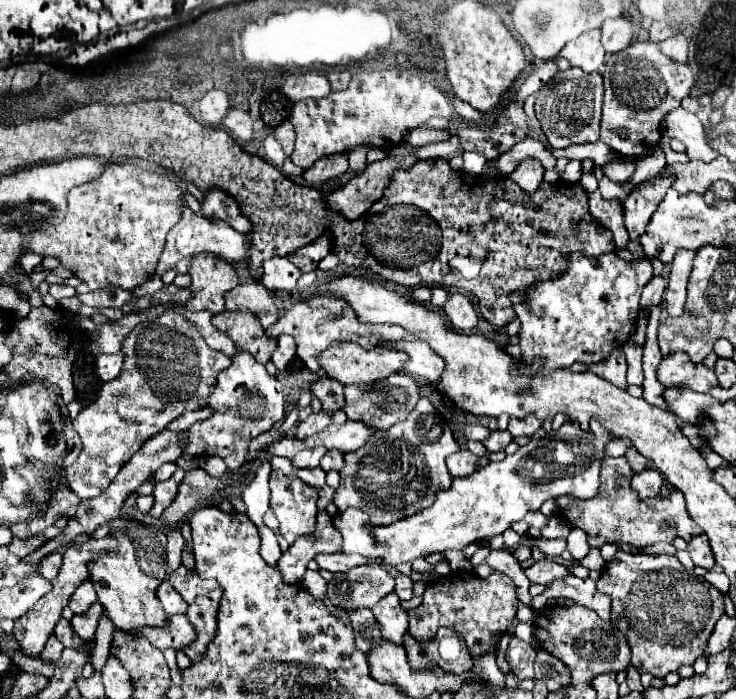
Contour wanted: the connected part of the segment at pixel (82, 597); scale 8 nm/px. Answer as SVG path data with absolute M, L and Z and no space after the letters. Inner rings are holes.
M86 580L86 582L82 582L82 584L74 590L68 606L70 606L70 610L72 610L74 614L84 614L84 612L92 606L94 600L96 600L94 586L90 584L90 580Z

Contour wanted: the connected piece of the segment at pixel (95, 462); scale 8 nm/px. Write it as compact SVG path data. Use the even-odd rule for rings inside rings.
M150 322L138 324L124 340L124 368L120 376L104 382L98 400L86 406L72 422L84 448L74 466L66 468L66 480L80 500L94 498L106 490L118 470L150 436L162 432L186 410L206 404L218 372L230 364L230 356L208 348L200 336L198 348L186 340L192 342L186 334Z

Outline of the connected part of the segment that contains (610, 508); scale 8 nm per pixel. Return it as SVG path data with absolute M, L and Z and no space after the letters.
M624 456L602 460L598 496L594 496L590 500L560 496L556 500L558 516L564 518L572 528L584 530L588 534L588 544L592 548L600 548L602 544L614 544L614 546L628 544L628 546L636 546L636 548L646 548L656 542L672 544L674 538L684 538L686 542L690 542L694 536L702 534L702 528L698 528L694 524L694 520L690 520L682 494L678 490L670 492L670 496L666 496L666 498L656 498L656 500L644 502L644 500L638 500L638 495L630 488L633 475Z

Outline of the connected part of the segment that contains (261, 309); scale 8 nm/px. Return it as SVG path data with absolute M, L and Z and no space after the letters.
M260 282L238 284L224 296L226 310L250 310L264 328L276 322L276 306L270 292Z

